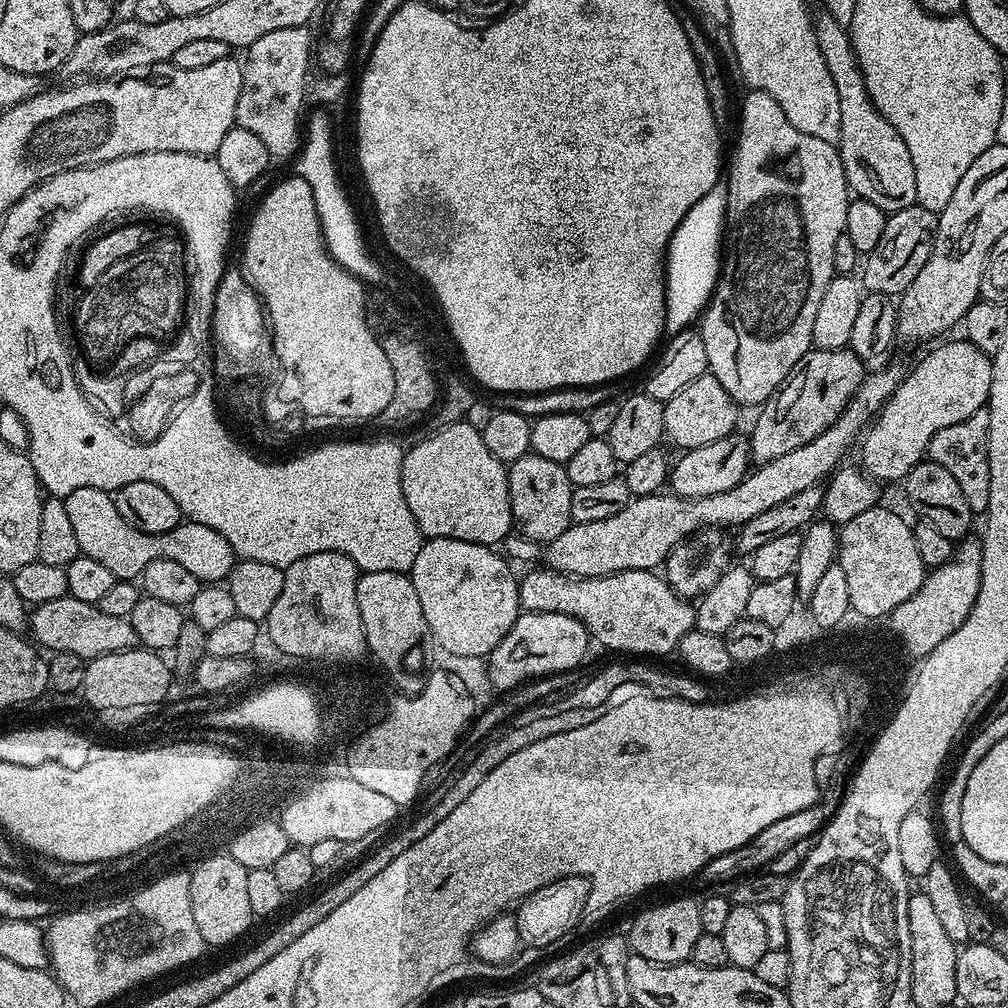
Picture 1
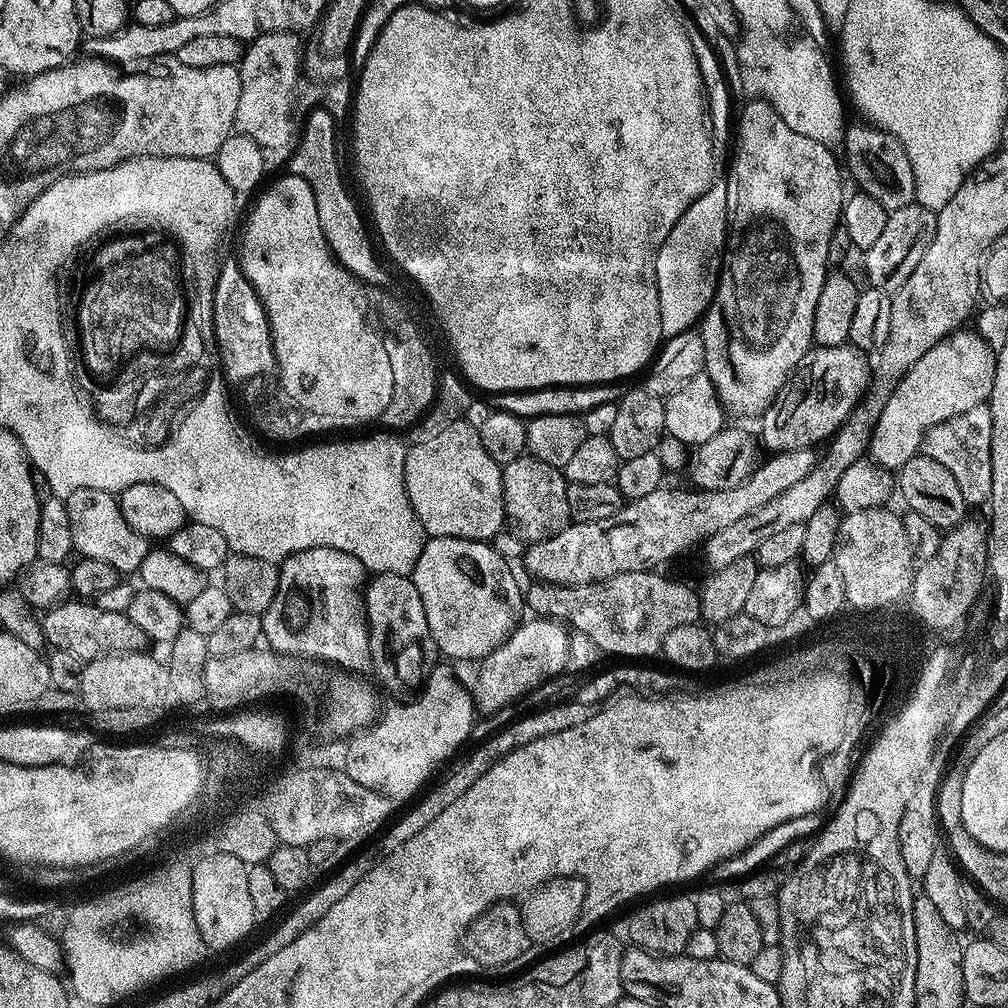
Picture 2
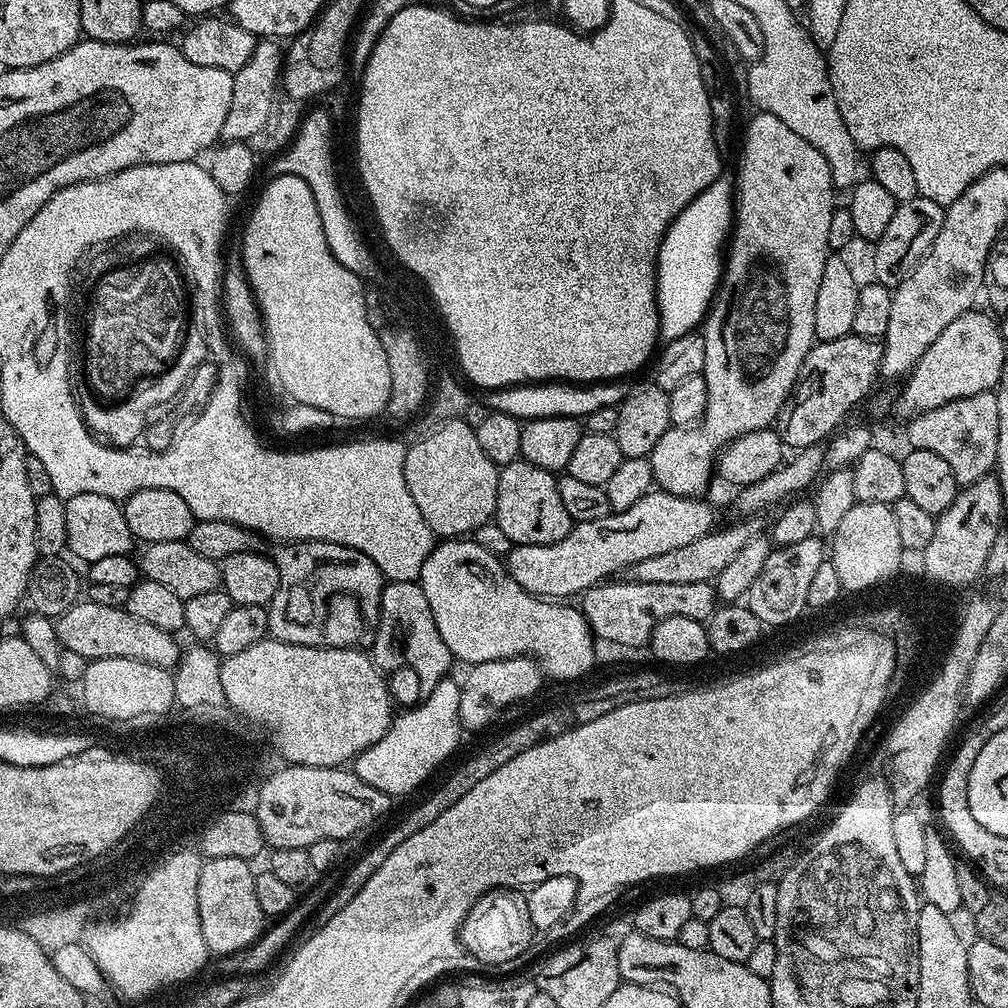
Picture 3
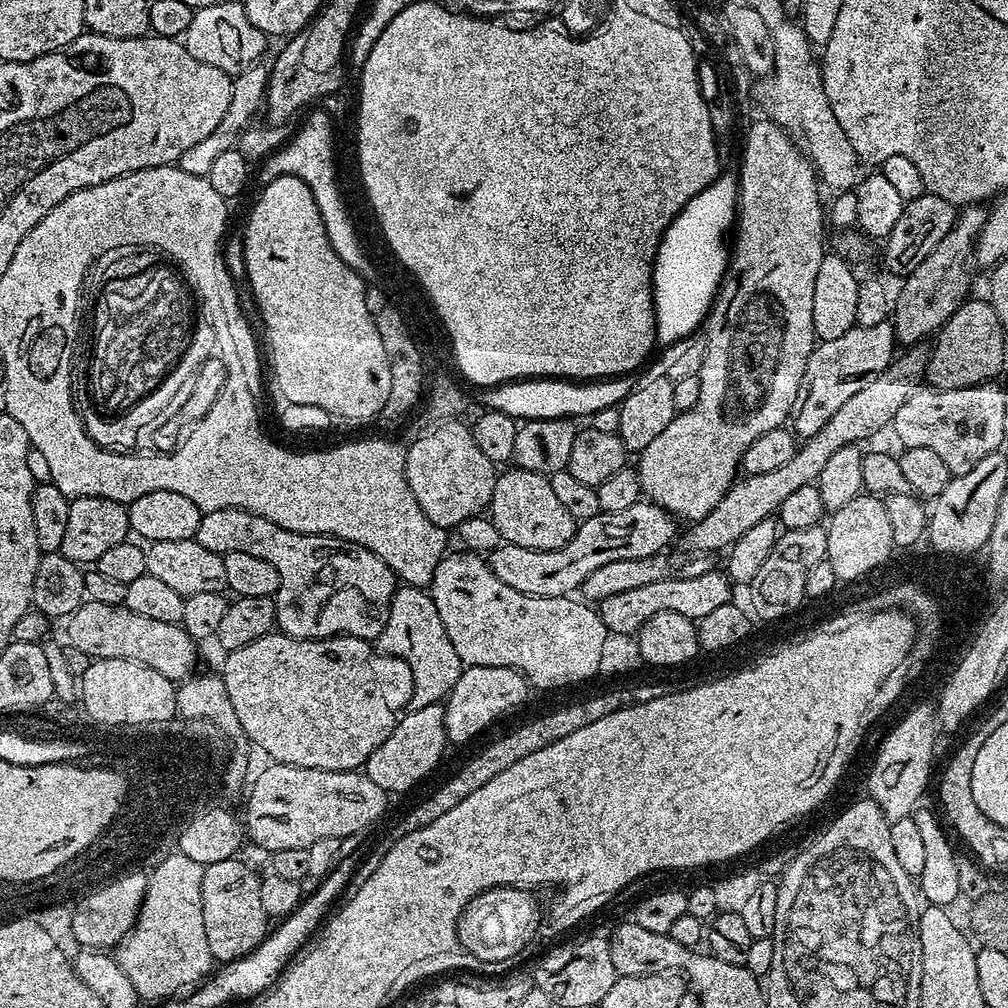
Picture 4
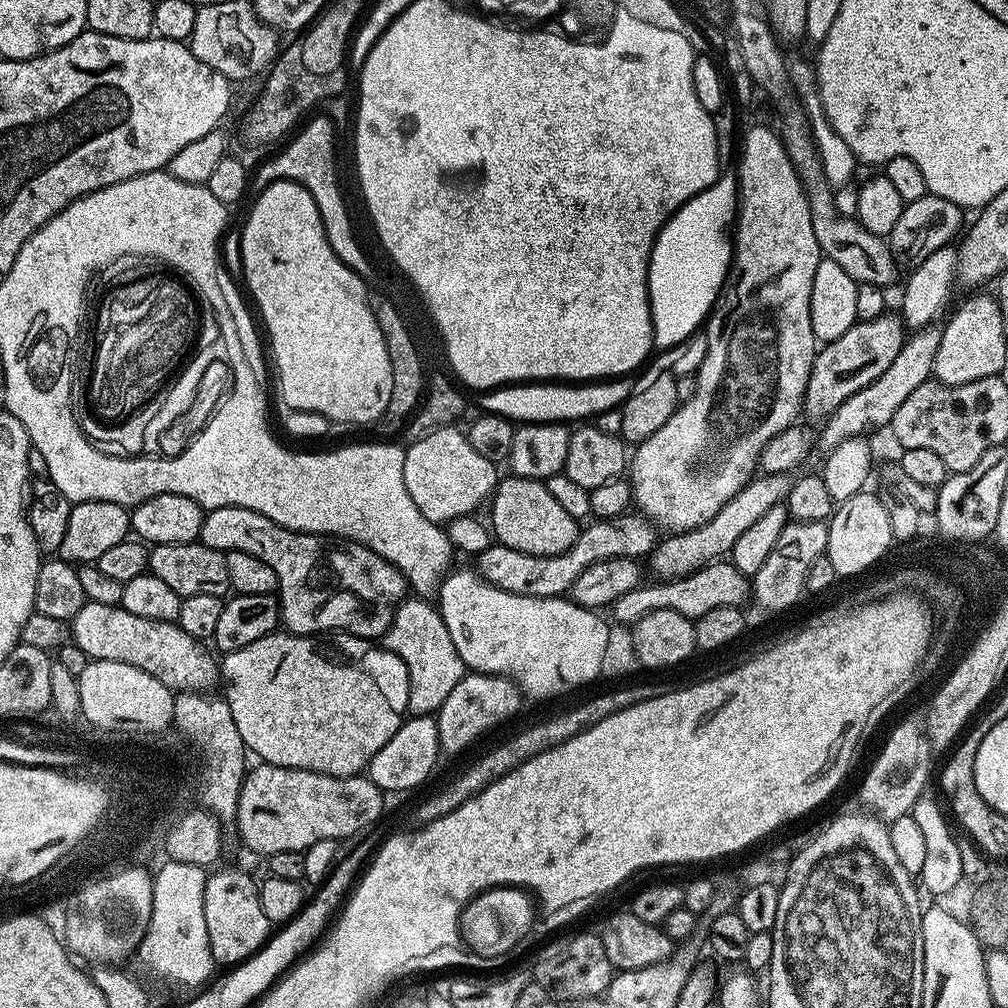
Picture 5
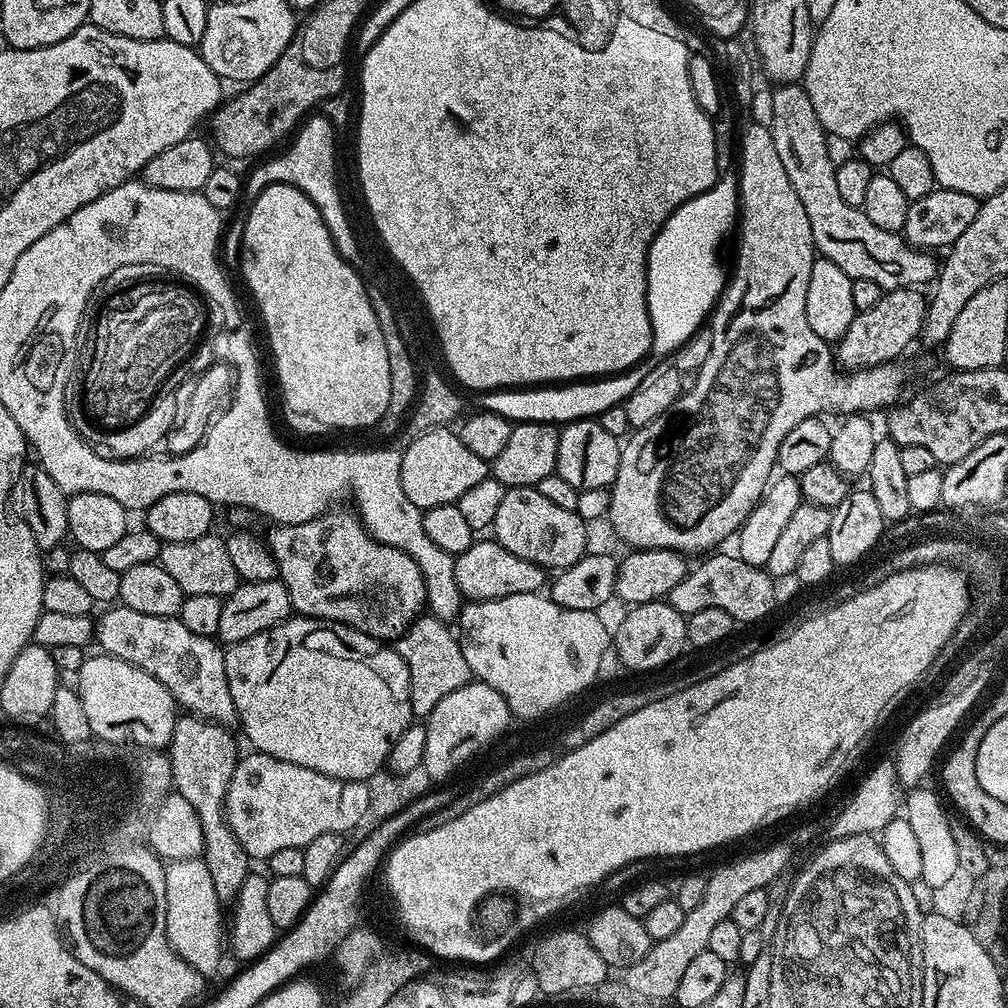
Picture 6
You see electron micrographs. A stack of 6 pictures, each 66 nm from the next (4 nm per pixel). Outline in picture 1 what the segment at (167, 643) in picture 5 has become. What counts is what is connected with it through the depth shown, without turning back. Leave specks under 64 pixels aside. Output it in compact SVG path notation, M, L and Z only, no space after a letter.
M69 595L58 598L54 602L35 605L30 612L31 632L33 636L31 639L37 645L45 644L49 653L78 654L85 662L106 654L127 652L129 648L140 644L129 617L114 618L110 614L102 614L99 606L78 602L78 598Z

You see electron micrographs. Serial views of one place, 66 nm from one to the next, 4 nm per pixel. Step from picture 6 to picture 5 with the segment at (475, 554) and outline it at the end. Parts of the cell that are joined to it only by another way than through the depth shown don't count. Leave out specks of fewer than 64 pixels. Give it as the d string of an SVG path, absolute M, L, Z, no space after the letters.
M620 518L615 522L596 520L589 528L579 529L576 545L557 556L535 556L510 550L506 545L492 542L484 552L475 557L474 572L485 584L491 584L500 592L519 596L563 597L571 589L574 578L598 560L609 560L619 556L647 557L654 547L653 529L643 519Z

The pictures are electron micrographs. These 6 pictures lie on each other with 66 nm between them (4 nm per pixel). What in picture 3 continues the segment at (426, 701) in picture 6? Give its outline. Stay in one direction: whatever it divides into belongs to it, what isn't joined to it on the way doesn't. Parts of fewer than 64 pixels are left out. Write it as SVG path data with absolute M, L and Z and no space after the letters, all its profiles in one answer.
M417 581L385 583L380 599L380 625L376 627L376 640L370 645L370 655L381 670L397 666L412 668L414 674L418 674L420 694L424 698L452 672L452 651L442 642L442 634L438 634L438 626L434 626L430 602L426 602L426 594Z

